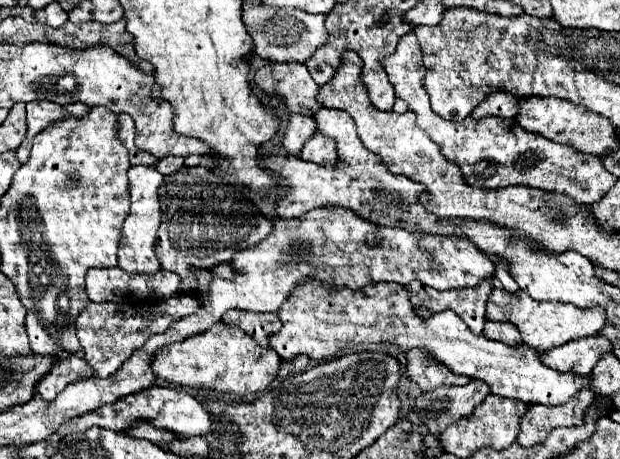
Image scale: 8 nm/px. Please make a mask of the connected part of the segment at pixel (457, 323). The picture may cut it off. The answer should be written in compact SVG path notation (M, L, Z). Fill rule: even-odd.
M308 281L296 287L294 295L290 295L278 315L282 317L282 329L278 335L270 335L270 349L274 349L282 361L292 361L302 353L314 361L324 361L342 353L350 345L392 343L402 353L424 349L452 373L480 379L488 383L492 393L522 399L524 403L562 405L576 395L578 389L590 387L590 375L578 379L578 375L562 375L560 371L544 367L538 363L540 353L532 347L508 347L486 339L484 335L474 335L454 311L434 313L422 323L408 307L406 289L396 283L372 283L362 291L342 289L328 293L328 287L320 281Z

